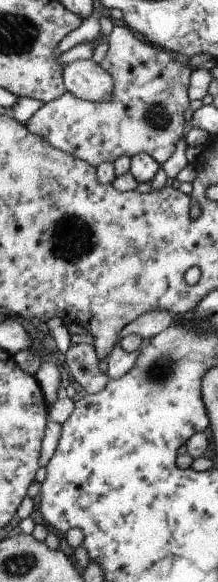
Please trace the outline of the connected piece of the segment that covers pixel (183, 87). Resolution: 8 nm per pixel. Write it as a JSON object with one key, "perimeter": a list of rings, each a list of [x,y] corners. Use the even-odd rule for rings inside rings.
{"perimeter":[[[116,22],[107,42],[109,49],[100,65],[113,77],[111,99],[86,101],[68,92],[37,109],[25,127],[29,133],[43,137],[47,145],[93,167],[139,153],[147,153],[161,165],[173,155],[184,135],[192,69],[170,51],[141,41],[123,22]]]}

